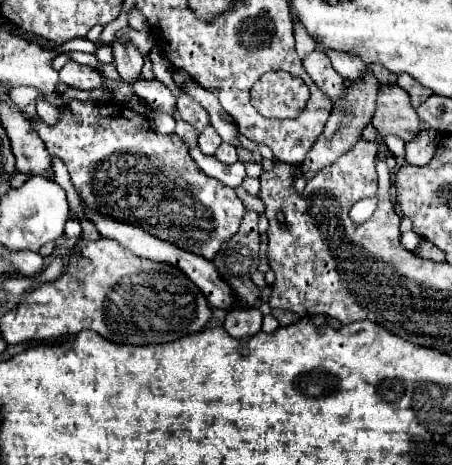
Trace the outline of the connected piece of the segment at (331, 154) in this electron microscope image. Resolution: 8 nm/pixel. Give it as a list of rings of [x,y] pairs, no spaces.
[[[368,71],[368,79],[364,79],[364,83],[360,83],[360,87],[348,87],[348,99],[344,99],[344,111],[336,111],[332,109],[332,115],[320,135],[320,139],[316,139],[312,151],[308,153],[308,159],[304,159],[304,163],[300,165],[302,171],[302,179],[308,181],[312,179],[312,175],[316,175],[320,169],[328,167],[330,163],[334,163],[340,155],[348,153],[354,143],[360,139],[362,129],[370,123],[372,115],[374,115],[374,107],[376,107],[376,95],[378,95],[378,81],[372,75],[372,71]]]

